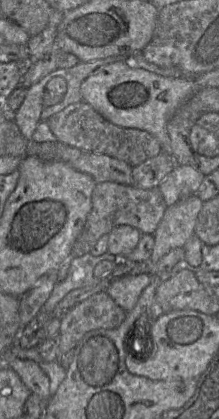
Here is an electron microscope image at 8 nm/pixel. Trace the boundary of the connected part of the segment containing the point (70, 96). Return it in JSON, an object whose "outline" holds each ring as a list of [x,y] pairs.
{"outline":[[[106,58],[91,62],[79,62],[71,68],[57,68],[49,73],[49,79],[54,77],[64,78],[67,82],[67,91],[58,104],[52,107],[44,107],[41,112],[41,121],[47,121],[51,116],[62,111],[67,106],[82,101],[80,92],[82,82],[99,67],[115,61],[115,58]]]}

